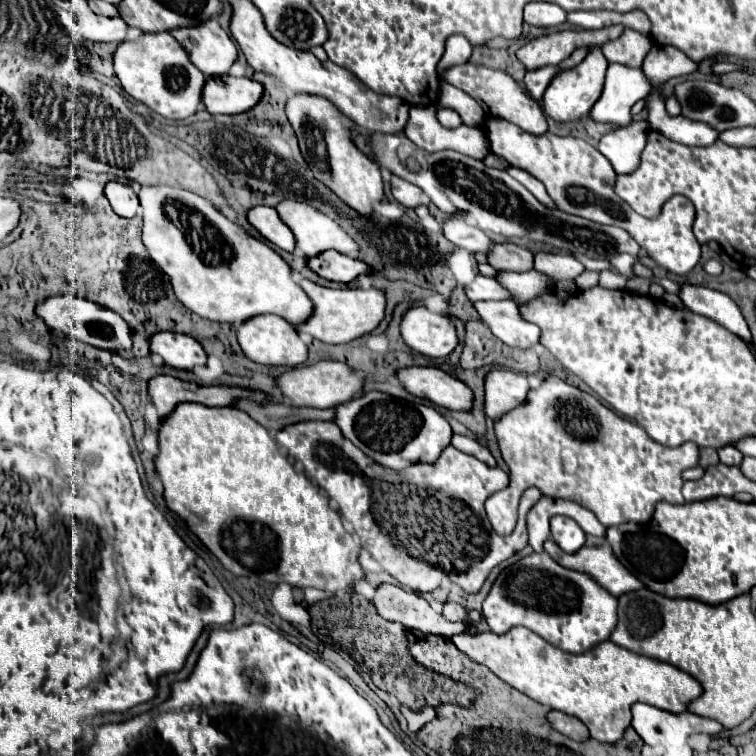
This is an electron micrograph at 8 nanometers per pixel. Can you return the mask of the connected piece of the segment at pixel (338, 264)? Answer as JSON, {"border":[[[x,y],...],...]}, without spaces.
{"border":[[[323,252],[323,256],[311,258],[309,268],[319,276],[333,282],[341,282],[341,284],[349,284],[359,276],[375,272],[371,266],[363,264],[361,260],[353,260],[339,252]]]}

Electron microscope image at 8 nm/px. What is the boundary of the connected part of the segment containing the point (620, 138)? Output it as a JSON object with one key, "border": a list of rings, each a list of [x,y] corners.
{"border":[[[631,122],[607,132],[599,142],[599,152],[613,164],[617,174],[631,174],[639,166],[639,156],[647,144],[649,122]]]}

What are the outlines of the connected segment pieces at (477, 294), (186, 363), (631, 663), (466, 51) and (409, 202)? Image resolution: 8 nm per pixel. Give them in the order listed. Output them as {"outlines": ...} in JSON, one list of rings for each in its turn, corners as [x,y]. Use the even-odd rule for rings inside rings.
{"outlines":[[[[477,274],[475,280],[471,284],[465,284],[465,294],[469,300],[507,300],[511,298],[507,292],[503,292],[503,288],[499,288],[499,284],[495,284],[493,278]]],[[[179,332],[153,334],[149,340],[149,348],[153,354],[159,354],[167,366],[179,370],[191,370],[207,362],[201,344],[195,338]]],[[[515,626],[505,634],[479,632],[477,636],[471,636],[469,632],[463,632],[455,634],[451,642],[471,660],[487,666],[501,680],[535,702],[579,718],[589,728],[591,738],[607,744],[617,742],[631,726],[631,704],[645,702],[681,714],[687,712],[691,700],[703,694],[699,680],[687,672],[673,664],[631,652],[611,640],[597,644],[585,654],[567,654],[535,632]]],[[[453,34],[447,38],[447,50],[437,66],[437,72],[441,74],[445,68],[449,68],[449,64],[459,64],[463,60],[467,60],[471,56],[471,44],[467,38],[463,38],[461,34]]],[[[391,174],[389,184],[391,184],[391,194],[393,194],[393,198],[395,198],[397,202],[401,202],[403,206],[407,206],[407,208],[417,208],[417,206],[423,204],[423,202],[427,204],[427,198],[423,196],[423,190],[421,190],[419,186],[409,184],[407,180],[403,180],[403,178],[395,176],[395,174]]]]}

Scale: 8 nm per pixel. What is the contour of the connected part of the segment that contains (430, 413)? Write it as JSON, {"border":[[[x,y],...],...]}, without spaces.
{"border":[[[365,392],[351,402],[339,404],[335,422],[339,422],[343,436],[357,444],[357,448],[393,470],[403,470],[417,462],[435,462],[449,446],[453,434],[449,422],[435,408],[399,400],[383,392]]]}

